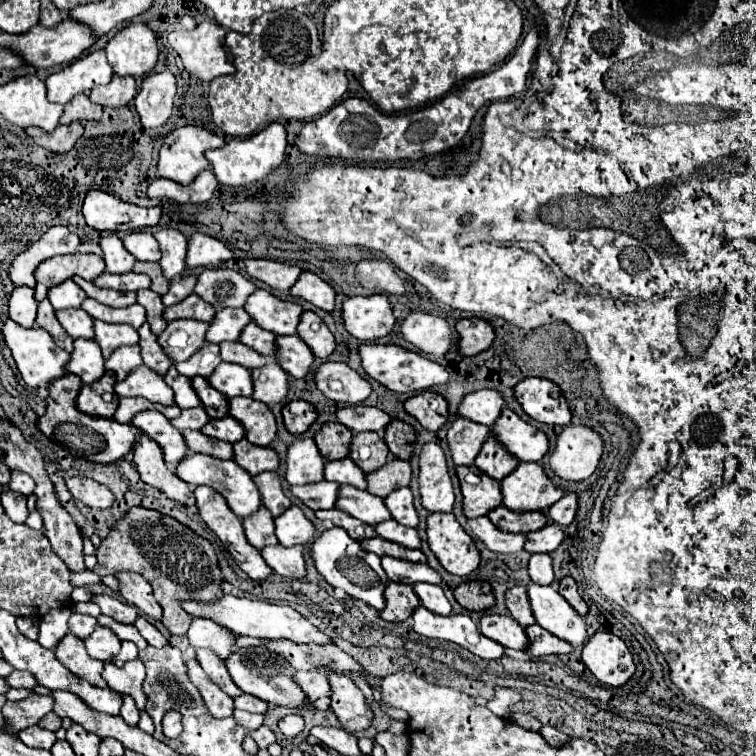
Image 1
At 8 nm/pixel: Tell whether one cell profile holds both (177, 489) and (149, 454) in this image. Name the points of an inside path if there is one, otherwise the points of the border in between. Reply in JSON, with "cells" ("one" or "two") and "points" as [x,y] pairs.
{"cells":"one","points":[[160,474]]}

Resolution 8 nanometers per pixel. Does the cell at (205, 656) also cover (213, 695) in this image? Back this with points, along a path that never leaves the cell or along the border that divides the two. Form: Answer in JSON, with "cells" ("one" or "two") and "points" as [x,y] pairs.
{"cells":"two","points":[[196,659],[202,666],[202,669],[210,676],[210,679],[222,691],[225,691],[234,698]]}

